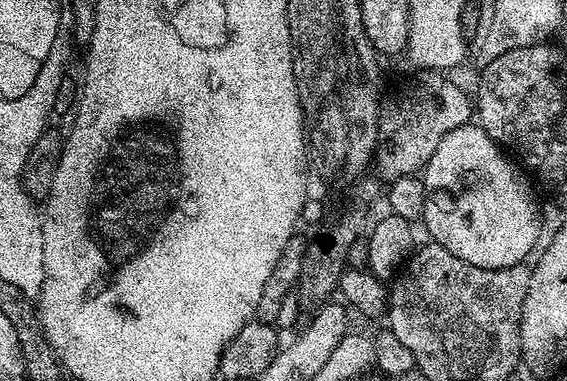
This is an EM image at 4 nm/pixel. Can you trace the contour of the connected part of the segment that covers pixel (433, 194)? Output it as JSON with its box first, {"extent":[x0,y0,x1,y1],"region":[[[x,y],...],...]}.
{"extent":[421,122,539,269],"region":[[[469,122],[443,138],[421,175],[427,188],[422,222],[427,223],[432,240],[481,269],[523,263],[539,239],[535,199],[523,180],[524,172],[515,168],[506,154],[486,127]]]}

